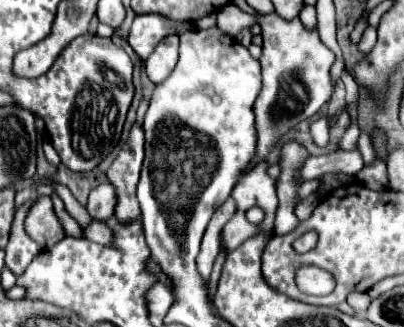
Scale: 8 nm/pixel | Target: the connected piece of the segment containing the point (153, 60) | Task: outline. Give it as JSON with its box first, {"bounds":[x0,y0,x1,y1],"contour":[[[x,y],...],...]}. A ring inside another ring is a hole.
{"bounds":[145,34,179,84],"contour":[[[171,34],[163,38],[153,50],[153,54],[145,60],[145,72],[151,78],[151,82],[155,84],[163,82],[173,72],[177,56],[179,56],[179,36]]]}

